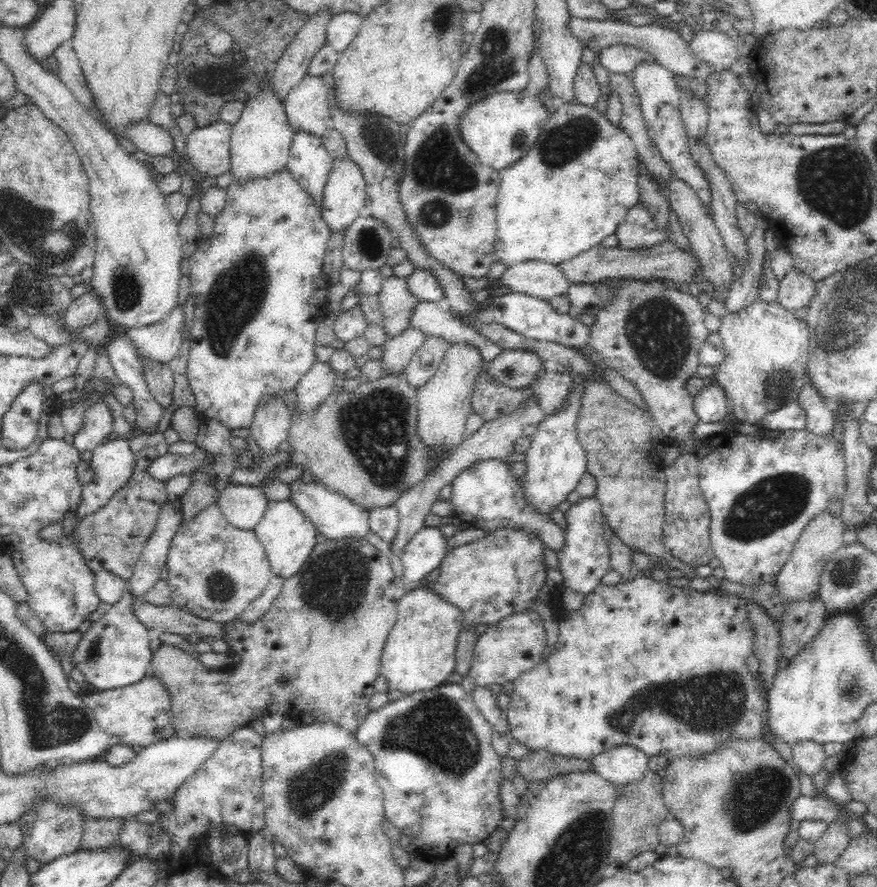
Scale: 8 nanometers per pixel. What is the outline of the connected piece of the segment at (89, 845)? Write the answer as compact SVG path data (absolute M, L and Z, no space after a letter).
M86 819L82 849L103 849L119 844L124 819Z

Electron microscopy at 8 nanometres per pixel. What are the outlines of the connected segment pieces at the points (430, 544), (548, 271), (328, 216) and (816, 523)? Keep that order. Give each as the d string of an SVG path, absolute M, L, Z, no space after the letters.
M423 526L398 554L403 564L403 580L417 583L424 577L434 577L446 553L446 538L439 527Z
M527 260L507 267L501 281L514 292L546 301L566 293L570 286L557 264L542 260Z
M349 155L333 159L328 182L322 192L321 215L330 232L346 230L365 206L365 180Z
M828 509L823 510L808 522L795 542L790 558L782 566L782 570L776 574L773 581L784 601L808 598L808 596L816 594L821 583L824 566L844 543L842 537L844 529L845 524L841 517L834 515Z

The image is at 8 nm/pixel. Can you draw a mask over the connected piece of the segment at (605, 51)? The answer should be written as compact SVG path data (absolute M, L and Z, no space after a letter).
M615 44L603 48L598 54L600 64L609 72L630 74L640 62L654 62L644 49L632 45Z

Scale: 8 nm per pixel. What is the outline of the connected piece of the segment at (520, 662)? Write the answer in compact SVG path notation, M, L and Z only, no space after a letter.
M533 609L506 616L496 624L488 625L485 632L478 636L467 674L482 687L513 682L543 659L541 652L546 645L546 635L540 615Z

